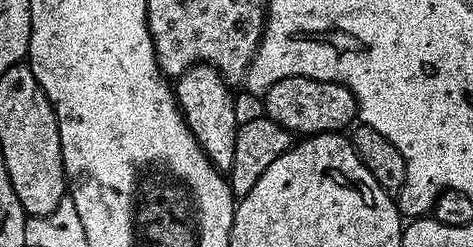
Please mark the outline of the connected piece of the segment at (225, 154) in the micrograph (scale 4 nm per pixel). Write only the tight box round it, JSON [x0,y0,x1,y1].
[174,63,236,173]

